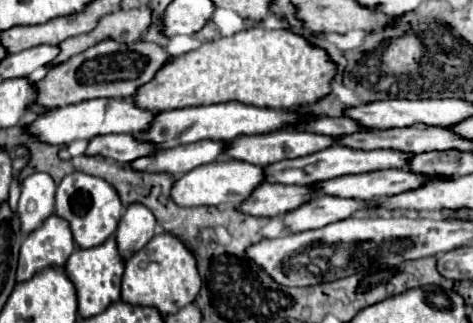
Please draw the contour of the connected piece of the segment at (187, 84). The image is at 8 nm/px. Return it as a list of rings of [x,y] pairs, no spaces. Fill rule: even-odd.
[[[257,25],[231,37],[205,41],[199,49],[171,57],[149,83],[135,91],[133,103],[147,111],[225,101],[241,101],[245,105],[267,109],[295,109],[325,97],[333,77],[335,63],[323,49],[311,47],[303,37],[291,31],[263,29]]]

